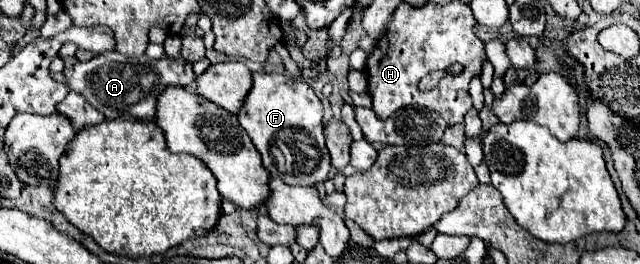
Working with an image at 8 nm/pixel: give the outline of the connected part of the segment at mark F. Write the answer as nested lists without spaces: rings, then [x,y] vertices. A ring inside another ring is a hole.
[[[253,73],[251,93],[247,93],[237,111],[237,119],[261,153],[263,165],[271,177],[281,177],[287,185],[317,185],[329,179],[331,159],[323,139],[323,105],[309,83],[279,73]],[[287,149],[291,151],[289,155],[285,155]],[[297,153],[305,157],[305,163],[299,165],[293,161],[291,169],[291,155],[297,159]]]

